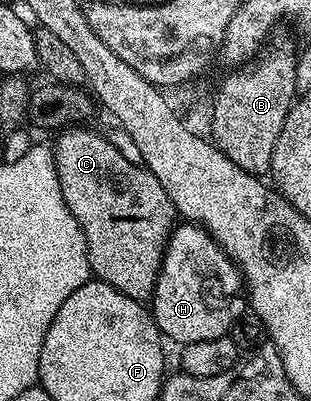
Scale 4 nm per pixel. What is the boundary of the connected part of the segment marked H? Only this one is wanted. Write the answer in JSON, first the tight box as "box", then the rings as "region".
{"box":[149,224,245,346],"region":[[[176,224],[167,240],[163,262],[159,268],[159,278],[149,302],[151,316],[154,317],[160,334],[168,342],[179,341],[180,346],[201,343],[209,339],[226,337],[235,326],[235,321],[245,312],[245,282],[238,265],[231,260],[215,240],[200,225]]]}

